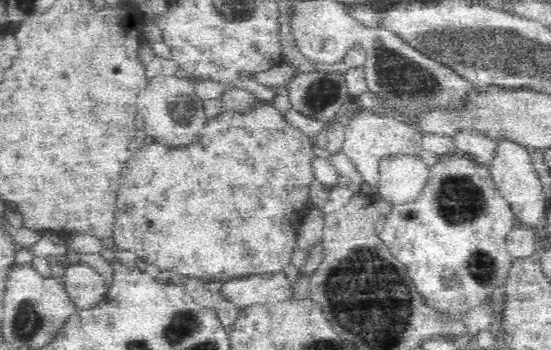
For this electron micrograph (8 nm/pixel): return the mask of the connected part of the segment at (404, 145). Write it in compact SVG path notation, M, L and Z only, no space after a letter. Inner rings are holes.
M351 103L348 109L352 111L350 122L344 127L345 142L344 154L356 165L360 173L364 175L364 182L370 188L376 188L378 184L379 160L384 155L416 155L422 151L421 143L423 134L415 124L404 121L396 116L373 114L370 110L364 110Z

